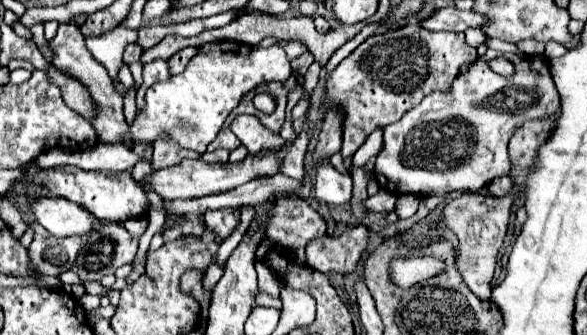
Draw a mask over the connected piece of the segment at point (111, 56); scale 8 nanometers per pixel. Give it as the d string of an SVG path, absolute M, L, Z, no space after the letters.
M117 25L115 29L111 29L99 37L85 37L87 49L91 51L91 55L95 59L99 59L103 63L103 67L107 67L107 71L115 83L115 89L119 89L119 95L123 95L123 97L127 95L127 87L123 87L123 83L117 77L119 69L123 65L121 53L127 43L135 43L135 41L137 41L137 31L125 29L123 25Z

